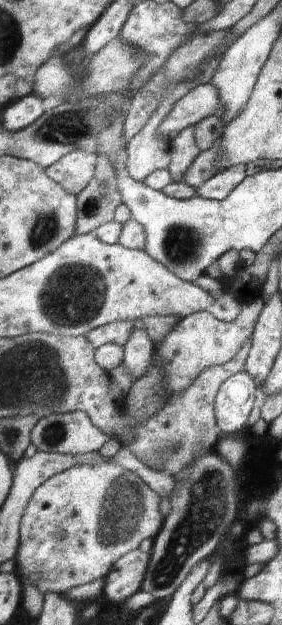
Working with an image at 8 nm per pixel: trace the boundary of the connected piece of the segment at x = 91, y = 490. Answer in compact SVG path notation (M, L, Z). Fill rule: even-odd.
M111 437L107 440L107 444L103 447L103 450L100 450L101 456L105 458L101 464L95 464L95 466L75 466L71 470L66 470L57 476L53 476L51 480L47 480L45 484L35 493L34 499L31 500L29 508L27 508L26 516L23 521L22 526L22 544L18 554L18 562L20 572L29 578L29 582L35 588L38 588L40 592L46 597L47 594L60 594L68 595L70 592L73 592L75 588L79 586L85 586L86 584L91 584L95 580L103 580L107 578L108 572L111 570L111 567L121 556L127 554L130 550L135 550L139 547L139 544L145 538L154 539L158 534L161 528L164 526L164 518L162 515L162 509L159 508L161 504L161 497L153 491L149 486L141 479L141 476L137 476L133 470L127 470L123 468L121 464L115 462L115 456L117 452L123 446L123 444L114 437Z

